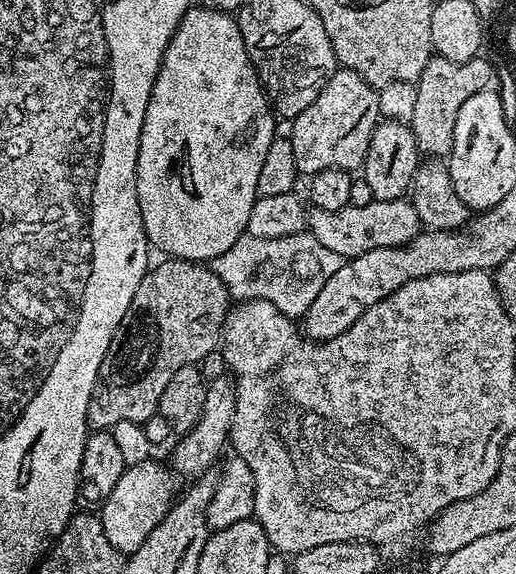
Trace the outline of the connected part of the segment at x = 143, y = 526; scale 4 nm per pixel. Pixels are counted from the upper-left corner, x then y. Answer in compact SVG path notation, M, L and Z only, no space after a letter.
M156 460L126 466L123 476L119 476L119 481L115 484L111 496L107 496L107 500L101 505L99 517L103 524L103 532L107 532L107 540L111 540L111 544L122 556L135 553L139 544L143 544L143 540L147 540L147 536L151 536L151 532L159 524L159 520L163 520L163 516L167 516L170 506L175 501L174 475L171 473L170 467L165 466L160 466Z

